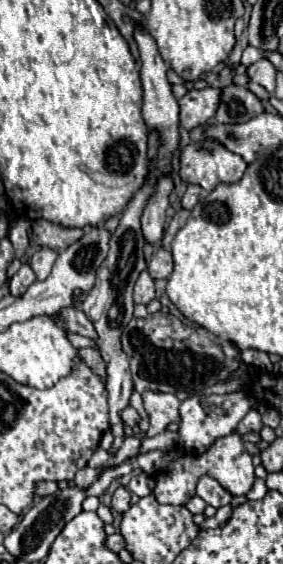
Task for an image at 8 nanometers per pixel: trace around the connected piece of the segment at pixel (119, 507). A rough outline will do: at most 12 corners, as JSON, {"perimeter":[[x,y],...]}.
{"perimeter":[[118,487],[112,495],[112,509],[126,513],[130,509],[130,491]]}

